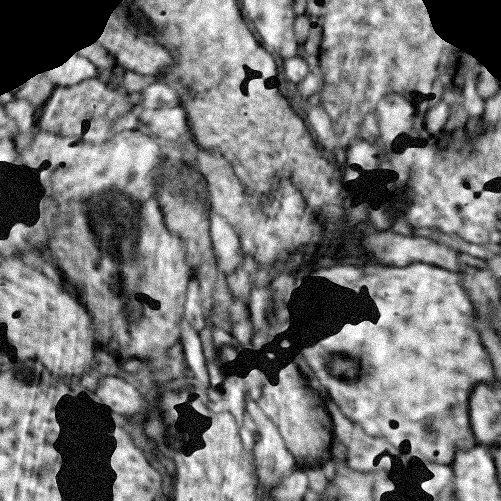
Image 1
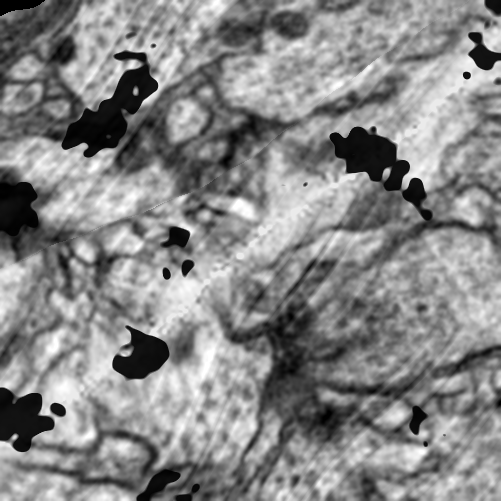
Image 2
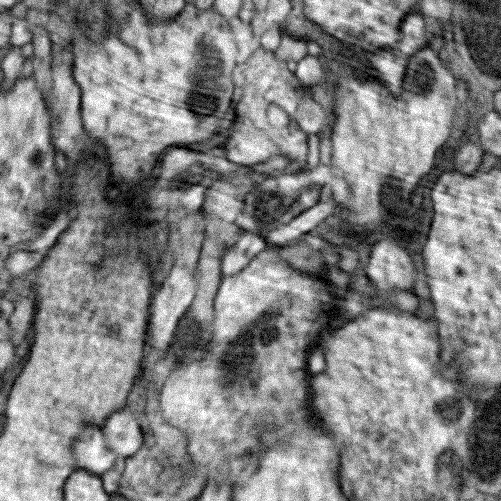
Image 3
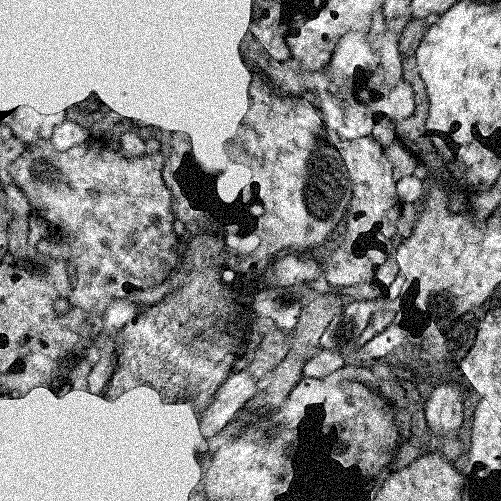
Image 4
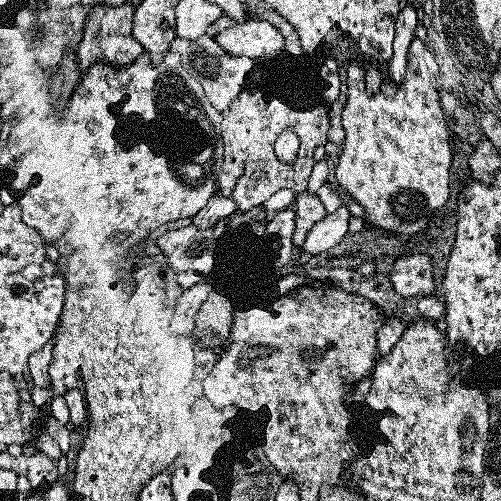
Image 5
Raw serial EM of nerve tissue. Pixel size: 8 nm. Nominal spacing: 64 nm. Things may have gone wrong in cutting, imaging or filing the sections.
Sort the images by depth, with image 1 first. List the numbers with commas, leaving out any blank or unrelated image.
1, 2, 3, 4, 5

